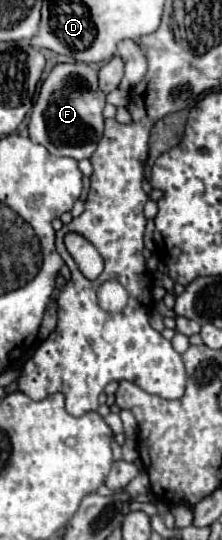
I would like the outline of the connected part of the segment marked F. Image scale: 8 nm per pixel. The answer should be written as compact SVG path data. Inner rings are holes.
M60 63L44 79L38 99L34 103L28 131L34 143L44 145L52 155L72 157L76 161L90 159L98 141L104 133L104 115L106 93L98 87L98 71L86 63ZM70 83L86 83L88 87L70 87Z

